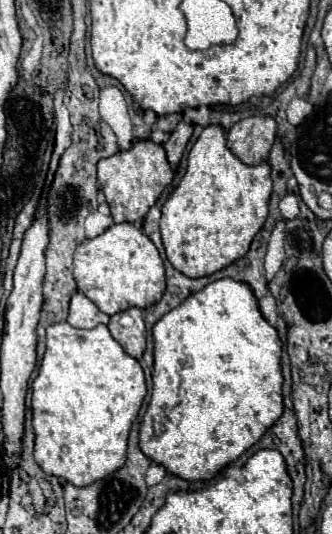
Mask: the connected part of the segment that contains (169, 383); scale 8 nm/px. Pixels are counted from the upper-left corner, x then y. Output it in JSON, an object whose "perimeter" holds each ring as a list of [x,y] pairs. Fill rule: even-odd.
{"perimeter":[[[224,277],[224,279],[208,283],[204,289],[192,293],[178,307],[174,307],[166,315],[162,315],[154,323],[152,335],[154,335],[154,371],[152,371],[154,385],[152,385],[152,397],[150,397],[148,409],[146,409],[146,413],[142,417],[142,423],[140,423],[140,449],[154,463],[160,463],[162,467],[166,467],[166,471],[172,473],[172,475],[180,475],[182,479],[188,479],[188,481],[212,479],[212,477],[216,477],[216,473],[222,467],[226,467],[228,463],[236,461],[254,443],[258,443],[260,435],[264,435],[264,431],[268,427],[272,427],[272,423],[276,423],[276,419],[280,417],[280,411],[284,411],[284,403],[282,403],[282,371],[280,371],[282,341],[278,337],[278,331],[262,317],[260,307],[258,307],[258,299],[256,299],[252,287],[248,283],[244,283],[244,281],[236,281],[236,279]]]}

